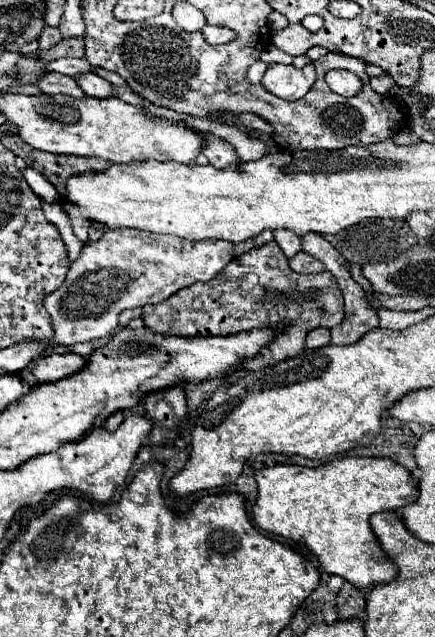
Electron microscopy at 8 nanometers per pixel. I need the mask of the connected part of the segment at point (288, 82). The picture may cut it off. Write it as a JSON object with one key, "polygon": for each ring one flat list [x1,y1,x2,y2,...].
{"polygon":[[275,63,267,67,261,85,285,101,297,101,313,87,313,81,315,81,313,63,305,65,303,69,297,69,293,65]]}

